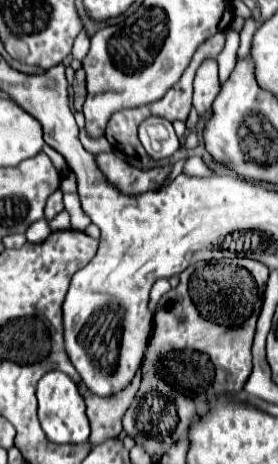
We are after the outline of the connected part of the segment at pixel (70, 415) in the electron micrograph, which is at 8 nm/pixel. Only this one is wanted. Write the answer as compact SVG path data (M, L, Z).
M55 371L55 373L47 373L45 377L41 377L39 387L37 387L37 399L39 399L39 421L49 441L57 445L89 443L91 427L85 414L86 406L83 403L83 397L79 395L77 385L71 381L69 375Z

